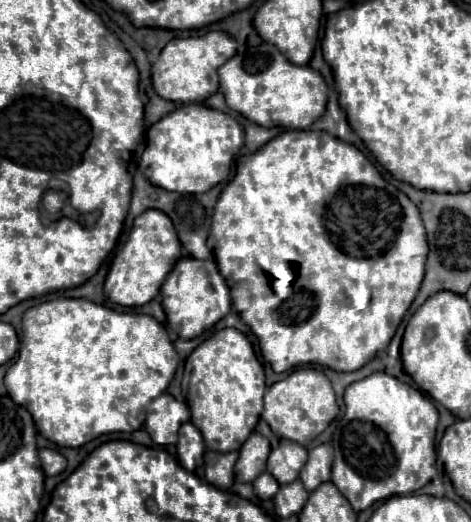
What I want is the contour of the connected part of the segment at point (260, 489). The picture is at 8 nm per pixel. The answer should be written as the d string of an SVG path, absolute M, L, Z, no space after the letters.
M263 472L263 474L253 482L253 488L255 488L255 494L257 494L261 500L269 500L269 498L273 498L275 492L279 490L279 484L277 484L277 480L275 480L271 474Z

